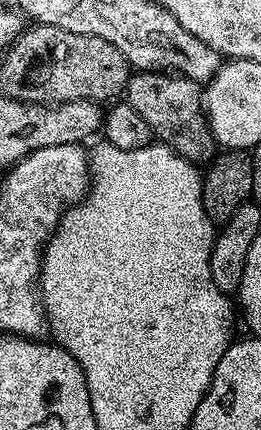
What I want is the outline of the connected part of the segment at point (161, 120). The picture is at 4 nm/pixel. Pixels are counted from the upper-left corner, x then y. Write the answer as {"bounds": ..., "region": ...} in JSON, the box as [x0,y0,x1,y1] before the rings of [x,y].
{"bounds":[126,71,218,167],"region":[[[136,71],[129,76],[126,101],[150,123],[153,138],[171,147],[178,156],[197,167],[207,166],[217,156],[218,146],[204,115],[201,82],[168,71]]]}

